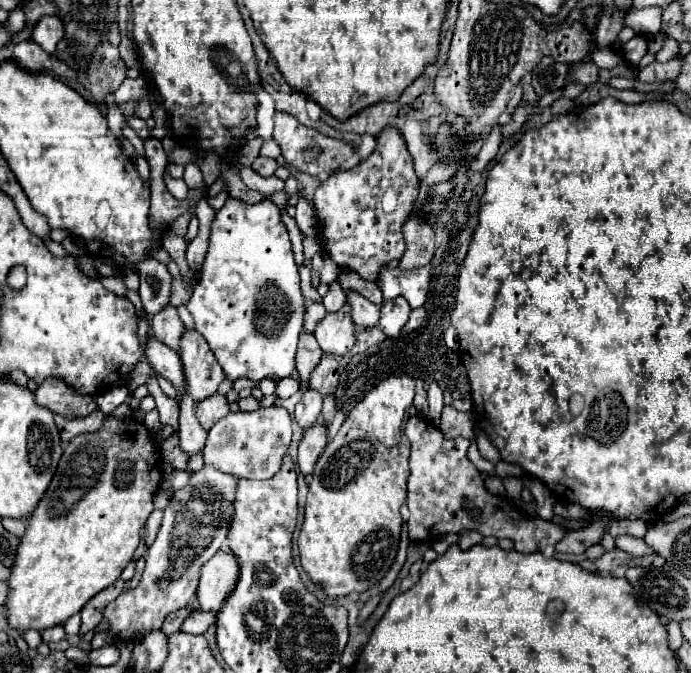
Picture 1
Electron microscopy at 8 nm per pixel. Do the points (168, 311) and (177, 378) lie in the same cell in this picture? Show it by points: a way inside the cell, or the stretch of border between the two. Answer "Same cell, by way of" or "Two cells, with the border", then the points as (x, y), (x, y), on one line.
Two cells, with the border (151, 334), (158, 341), (160, 341), (160, 343), (167, 345), (168, 347), (170, 347), (170, 349), (175, 349), (176, 351), (179, 351)

